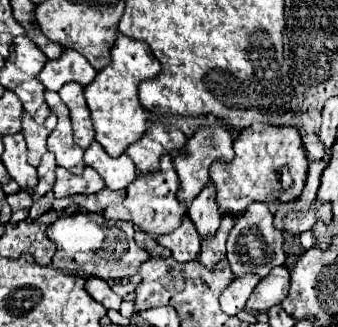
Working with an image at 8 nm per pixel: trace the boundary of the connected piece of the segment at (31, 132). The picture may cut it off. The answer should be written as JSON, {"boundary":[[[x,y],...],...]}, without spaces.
{"boundary":[[[27,113],[23,115],[23,131],[21,131],[21,133],[23,133],[25,141],[27,141],[27,149],[29,149],[29,163],[31,163],[33,167],[37,167],[37,165],[39,165],[39,161],[41,161],[43,153],[47,151],[45,139],[47,139],[47,135],[51,133],[53,123],[55,123],[55,115],[51,115],[51,117],[47,119],[47,127],[43,127],[43,125],[35,123],[31,115],[27,115]]]}

